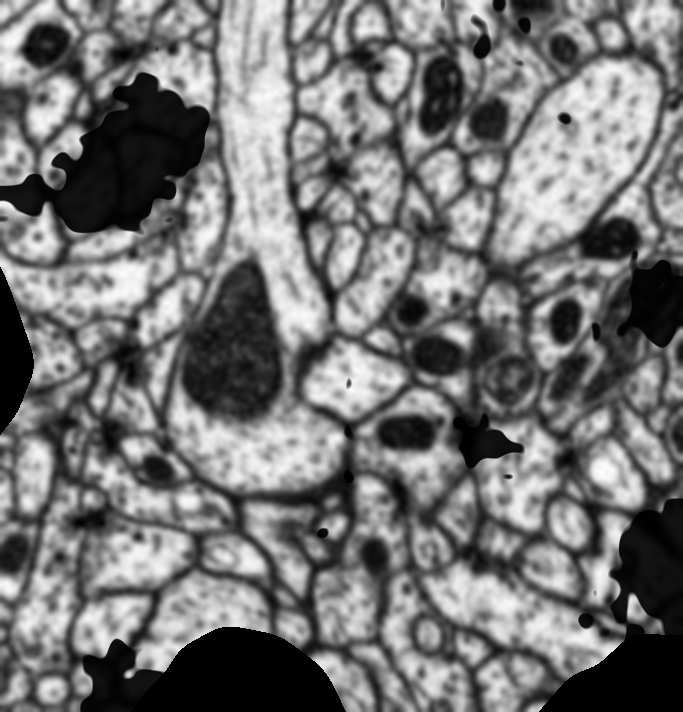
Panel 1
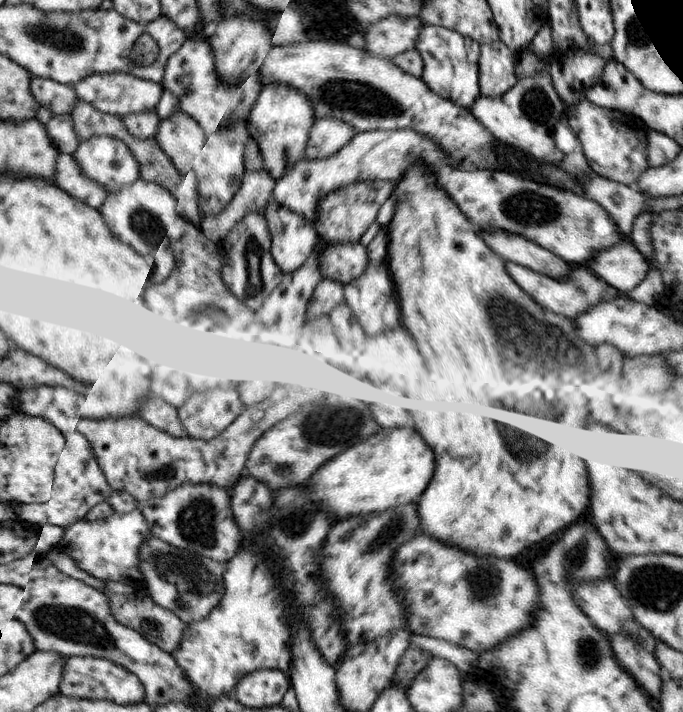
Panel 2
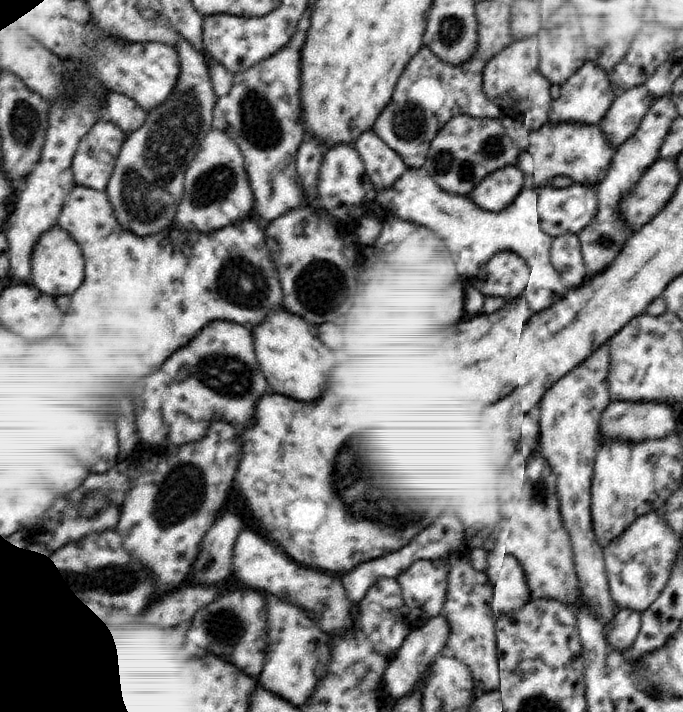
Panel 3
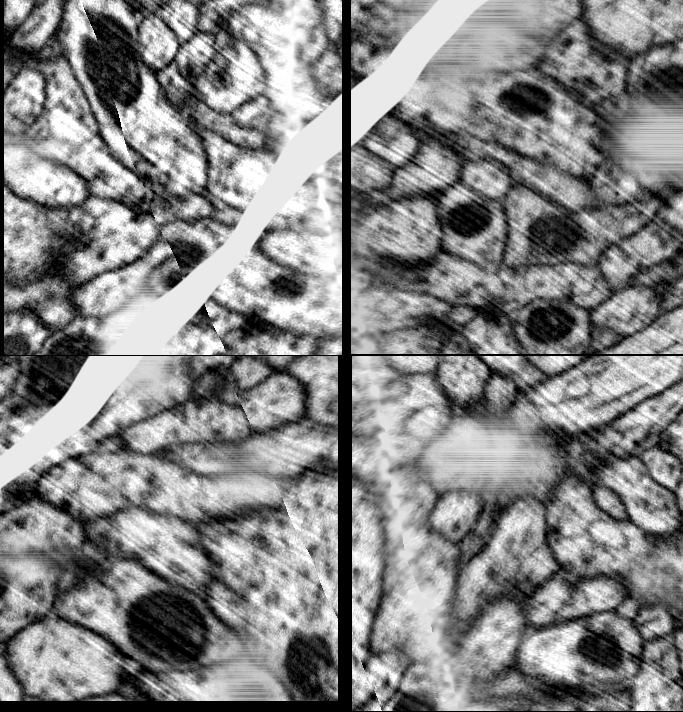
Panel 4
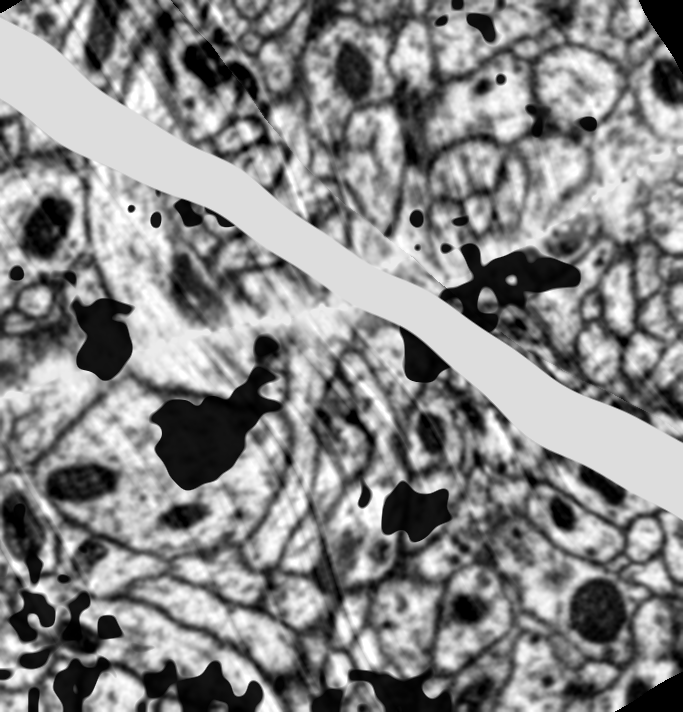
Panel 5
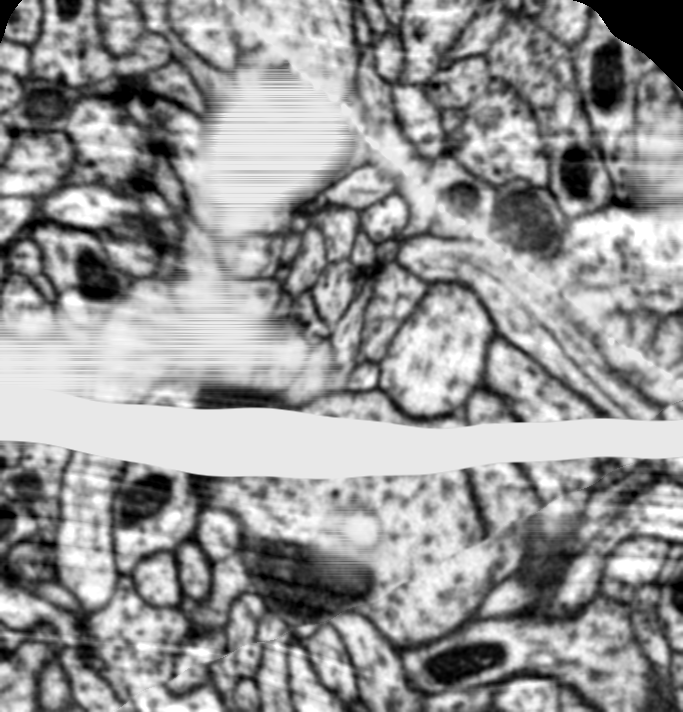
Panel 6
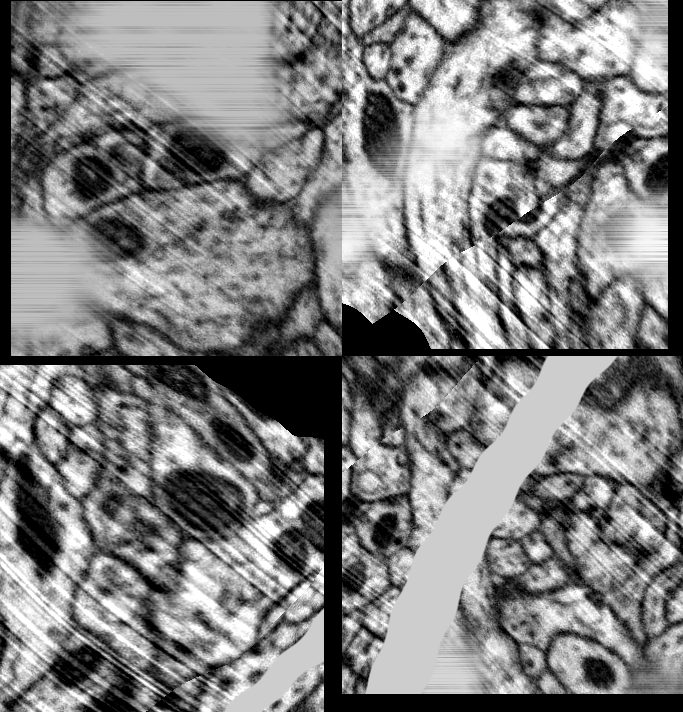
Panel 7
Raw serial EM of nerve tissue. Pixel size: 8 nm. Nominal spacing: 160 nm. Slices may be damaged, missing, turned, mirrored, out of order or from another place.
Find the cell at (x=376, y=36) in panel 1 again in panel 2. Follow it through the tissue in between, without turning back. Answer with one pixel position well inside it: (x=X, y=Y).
(x=279, y=122)

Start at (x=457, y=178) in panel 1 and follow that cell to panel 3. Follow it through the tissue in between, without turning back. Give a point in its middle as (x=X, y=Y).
(x=471, y=235)

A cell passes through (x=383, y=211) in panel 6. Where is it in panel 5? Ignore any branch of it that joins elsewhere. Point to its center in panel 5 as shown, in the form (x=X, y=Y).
(x=255, y=168)

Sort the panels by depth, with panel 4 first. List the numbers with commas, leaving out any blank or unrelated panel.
4, 7, 5, 6, 2, 3, 1

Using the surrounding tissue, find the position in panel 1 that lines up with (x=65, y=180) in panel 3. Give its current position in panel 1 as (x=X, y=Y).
(x=642, y=411)

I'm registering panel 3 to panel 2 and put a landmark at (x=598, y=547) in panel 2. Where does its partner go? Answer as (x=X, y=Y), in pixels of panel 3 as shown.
(x=256, y=579)

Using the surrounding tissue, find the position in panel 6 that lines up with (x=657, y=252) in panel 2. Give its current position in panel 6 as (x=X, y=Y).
(x=138, y=624)

